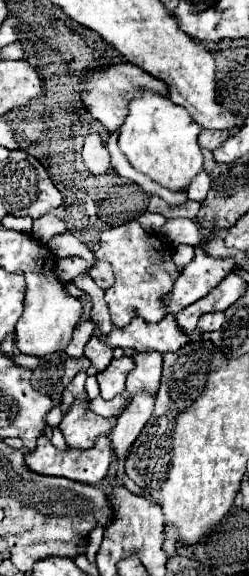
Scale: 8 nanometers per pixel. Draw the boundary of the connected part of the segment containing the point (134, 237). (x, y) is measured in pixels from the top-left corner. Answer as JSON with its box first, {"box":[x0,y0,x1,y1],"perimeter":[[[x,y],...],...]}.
{"box":[95,222,179,328],"perimeter":[[[127,222],[127,224],[121,224],[121,226],[113,226],[113,228],[105,228],[101,232],[101,246],[99,250],[95,252],[99,260],[107,260],[111,266],[113,266],[113,272],[115,272],[115,284],[105,290],[105,302],[111,310],[111,320],[117,328],[123,328],[127,326],[133,318],[143,318],[147,322],[159,322],[163,316],[165,316],[165,296],[171,292],[173,288],[173,282],[175,278],[179,276],[177,268],[173,266],[173,258],[161,258],[161,254],[165,256],[169,252],[169,246],[161,242],[159,236],[155,234],[149,234],[145,232],[139,222]]]}

